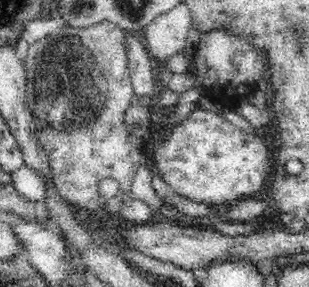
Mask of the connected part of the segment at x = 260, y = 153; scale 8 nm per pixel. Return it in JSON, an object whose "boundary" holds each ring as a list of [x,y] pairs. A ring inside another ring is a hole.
{"boundary":[[[199,109],[192,110],[186,119],[177,126],[171,127],[168,135],[164,135],[160,141],[154,143],[152,159],[158,171],[157,175],[174,189],[174,193],[204,205],[226,205],[230,201],[244,199],[244,197],[247,197],[250,202],[250,195],[262,189],[270,173],[268,151],[264,147],[264,141],[257,134],[232,125],[220,114]]]}

